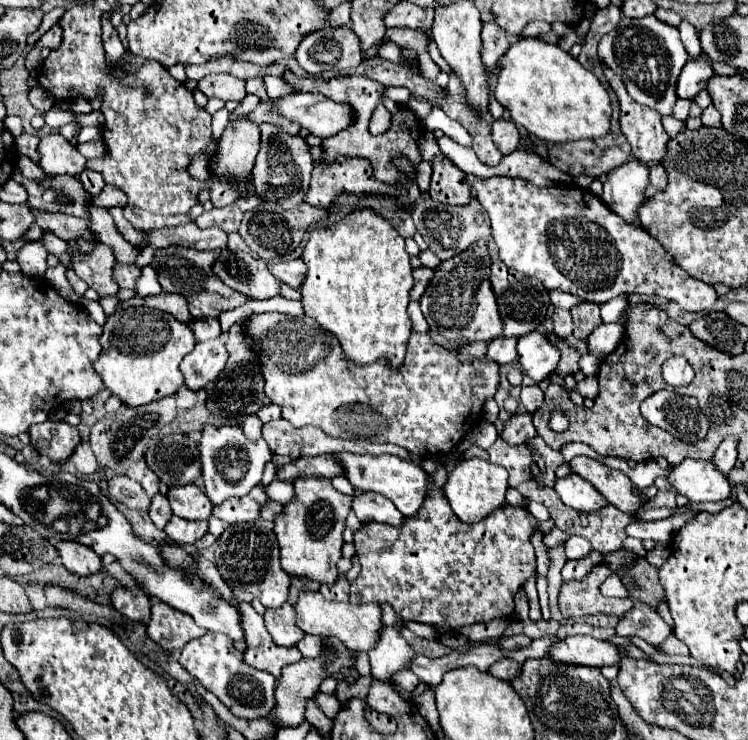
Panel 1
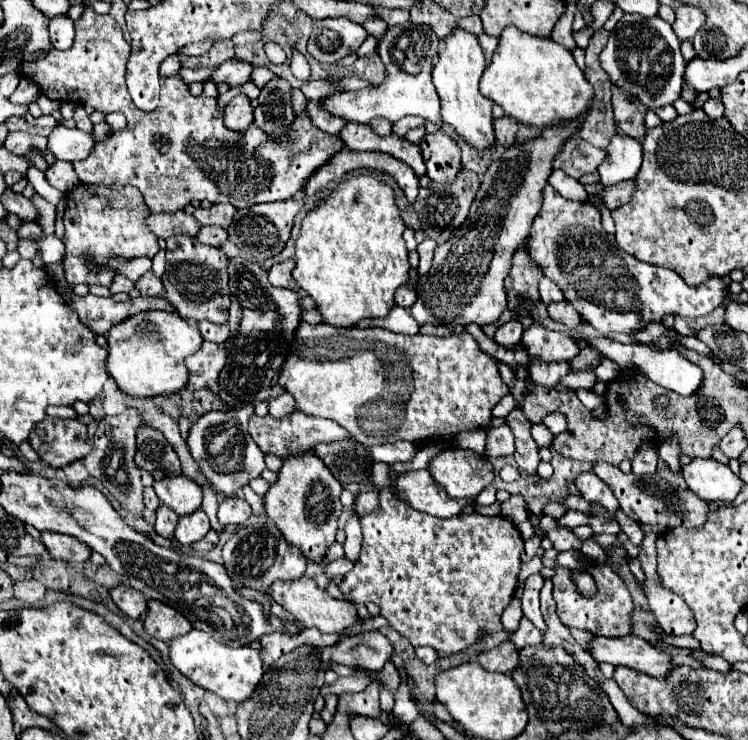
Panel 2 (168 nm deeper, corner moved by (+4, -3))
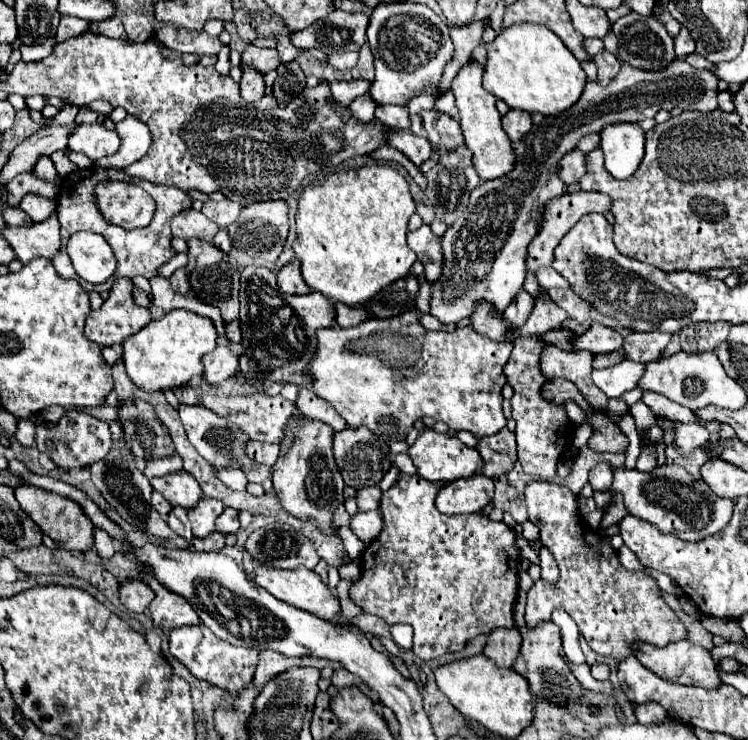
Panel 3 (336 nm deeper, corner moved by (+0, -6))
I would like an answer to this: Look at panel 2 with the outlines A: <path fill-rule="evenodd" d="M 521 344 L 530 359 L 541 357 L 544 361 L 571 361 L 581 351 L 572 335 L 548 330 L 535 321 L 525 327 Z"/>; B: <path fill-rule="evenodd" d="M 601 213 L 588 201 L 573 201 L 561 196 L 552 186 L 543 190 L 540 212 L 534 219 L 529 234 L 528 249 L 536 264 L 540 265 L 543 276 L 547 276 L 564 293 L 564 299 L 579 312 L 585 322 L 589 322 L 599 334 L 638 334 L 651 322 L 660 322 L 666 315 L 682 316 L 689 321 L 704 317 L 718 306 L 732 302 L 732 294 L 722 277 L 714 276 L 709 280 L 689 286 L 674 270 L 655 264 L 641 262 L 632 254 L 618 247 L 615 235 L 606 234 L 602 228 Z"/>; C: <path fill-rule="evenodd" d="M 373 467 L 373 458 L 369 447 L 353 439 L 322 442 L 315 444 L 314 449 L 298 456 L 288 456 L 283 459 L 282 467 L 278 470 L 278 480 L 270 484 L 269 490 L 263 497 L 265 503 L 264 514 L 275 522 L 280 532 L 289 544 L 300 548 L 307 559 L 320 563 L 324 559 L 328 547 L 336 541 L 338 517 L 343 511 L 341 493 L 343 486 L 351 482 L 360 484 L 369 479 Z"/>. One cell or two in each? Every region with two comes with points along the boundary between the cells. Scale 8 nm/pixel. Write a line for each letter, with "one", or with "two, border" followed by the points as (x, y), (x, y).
A: one
B: one
C: two, border (314, 449), (313, 451), (343, 485)

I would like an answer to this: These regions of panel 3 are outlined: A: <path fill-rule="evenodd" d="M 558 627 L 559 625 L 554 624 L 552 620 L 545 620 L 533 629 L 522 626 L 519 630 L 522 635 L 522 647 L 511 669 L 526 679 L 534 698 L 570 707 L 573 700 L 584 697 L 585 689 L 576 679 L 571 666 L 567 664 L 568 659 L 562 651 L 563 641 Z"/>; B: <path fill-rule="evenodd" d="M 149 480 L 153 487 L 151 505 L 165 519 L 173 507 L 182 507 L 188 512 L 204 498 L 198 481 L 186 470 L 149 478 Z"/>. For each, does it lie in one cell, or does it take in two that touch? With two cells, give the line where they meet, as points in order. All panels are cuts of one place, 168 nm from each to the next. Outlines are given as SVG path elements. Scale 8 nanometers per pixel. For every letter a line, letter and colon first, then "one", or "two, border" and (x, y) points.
A: one
B: two, border (153, 492), (158, 492), (172, 508)

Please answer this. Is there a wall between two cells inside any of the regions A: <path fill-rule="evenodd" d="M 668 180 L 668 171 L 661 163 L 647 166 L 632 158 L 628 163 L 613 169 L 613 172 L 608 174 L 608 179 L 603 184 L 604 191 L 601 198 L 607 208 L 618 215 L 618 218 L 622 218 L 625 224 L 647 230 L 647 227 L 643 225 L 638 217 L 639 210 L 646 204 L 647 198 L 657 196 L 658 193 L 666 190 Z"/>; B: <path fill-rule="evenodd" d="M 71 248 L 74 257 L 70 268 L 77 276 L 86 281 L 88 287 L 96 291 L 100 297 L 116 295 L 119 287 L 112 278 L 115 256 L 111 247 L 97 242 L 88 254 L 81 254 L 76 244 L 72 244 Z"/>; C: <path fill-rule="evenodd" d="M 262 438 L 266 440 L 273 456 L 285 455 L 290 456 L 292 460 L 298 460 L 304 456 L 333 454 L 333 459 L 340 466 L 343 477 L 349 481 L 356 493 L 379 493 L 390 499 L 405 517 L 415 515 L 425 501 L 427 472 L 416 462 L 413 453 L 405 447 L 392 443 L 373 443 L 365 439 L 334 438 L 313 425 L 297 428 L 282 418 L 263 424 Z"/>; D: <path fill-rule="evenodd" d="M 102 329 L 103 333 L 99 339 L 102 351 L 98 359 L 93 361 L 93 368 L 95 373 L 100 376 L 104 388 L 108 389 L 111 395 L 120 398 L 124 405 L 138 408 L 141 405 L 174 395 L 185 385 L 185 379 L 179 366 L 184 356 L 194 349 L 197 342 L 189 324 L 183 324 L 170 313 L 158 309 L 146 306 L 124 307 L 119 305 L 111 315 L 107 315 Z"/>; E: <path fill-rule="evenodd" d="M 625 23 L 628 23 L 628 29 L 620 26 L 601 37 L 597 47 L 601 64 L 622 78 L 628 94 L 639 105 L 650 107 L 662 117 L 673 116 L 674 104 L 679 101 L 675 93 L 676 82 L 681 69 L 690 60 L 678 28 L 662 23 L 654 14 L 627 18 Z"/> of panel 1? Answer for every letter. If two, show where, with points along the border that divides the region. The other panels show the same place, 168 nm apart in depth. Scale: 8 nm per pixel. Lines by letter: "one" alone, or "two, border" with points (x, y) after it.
A: two, border (649, 166), (648, 183), (645, 187), (645, 195), (647, 197)
B: one
C: two, border (333, 454), (341, 451), (375, 455), (388, 453), (419, 465)
D: one
E: one

